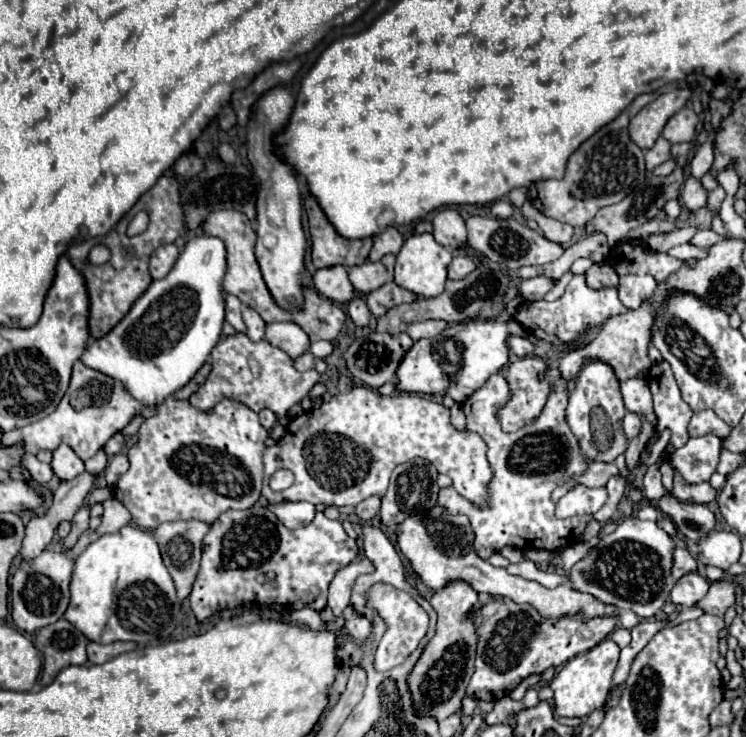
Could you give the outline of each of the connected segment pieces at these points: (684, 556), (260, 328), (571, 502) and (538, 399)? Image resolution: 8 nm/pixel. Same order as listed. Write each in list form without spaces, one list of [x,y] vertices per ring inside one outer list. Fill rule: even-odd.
[[[684,545],[676,547],[674,551],[674,567],[672,567],[672,575],[674,579],[680,579],[684,575],[688,575],[688,571],[696,571],[698,573],[698,565],[696,559],[688,553],[688,549]]]
[[[248,305],[242,307],[242,317],[244,317],[244,323],[246,323],[246,335],[252,339],[252,341],[260,341],[264,339],[264,319]]]
[[[578,485],[576,489],[570,489],[558,503],[556,503],[556,515],[560,519],[576,517],[576,515],[592,515],[596,513],[604,503],[608,501],[606,487],[590,489],[586,485]]]
[[[528,355],[524,359],[516,359],[514,363],[508,365],[506,381],[508,381],[508,387],[510,387],[510,399],[496,413],[504,433],[518,431],[520,427],[524,427],[528,423],[534,423],[538,419],[540,411],[544,409],[544,403],[548,401],[548,379],[546,379],[548,369],[550,369],[550,365],[542,357],[536,357],[536,355]],[[540,373],[544,373],[544,379],[540,379]]]

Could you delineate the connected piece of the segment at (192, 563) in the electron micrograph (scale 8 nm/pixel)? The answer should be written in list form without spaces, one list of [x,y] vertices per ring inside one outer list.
[[[196,519],[170,521],[154,529],[154,537],[160,545],[162,559],[176,583],[180,601],[190,595],[194,577],[198,573],[202,539],[206,531],[208,525]]]

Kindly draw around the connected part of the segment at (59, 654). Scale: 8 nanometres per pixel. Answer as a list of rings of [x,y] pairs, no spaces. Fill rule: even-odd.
[[[58,619],[56,623],[42,627],[36,633],[36,647],[44,653],[42,685],[52,683],[52,679],[70,665],[84,665],[86,659],[86,637],[68,619]]]

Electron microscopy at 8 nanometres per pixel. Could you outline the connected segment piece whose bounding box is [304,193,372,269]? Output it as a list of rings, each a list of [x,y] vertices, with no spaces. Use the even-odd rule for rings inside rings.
[[[308,193],[304,199],[308,227],[310,227],[310,241],[312,241],[312,263],[316,269],[332,267],[332,265],[362,265],[368,259],[372,249],[372,237],[366,239],[346,239],[342,237],[324,211],[320,209],[318,201]]]

